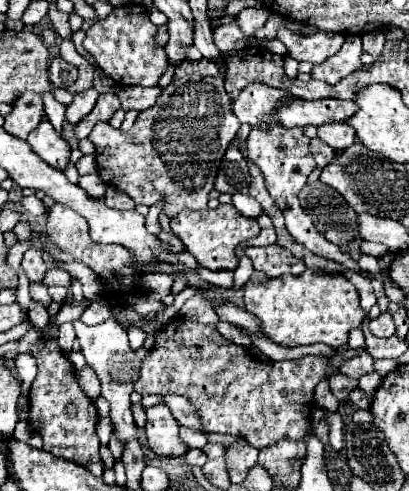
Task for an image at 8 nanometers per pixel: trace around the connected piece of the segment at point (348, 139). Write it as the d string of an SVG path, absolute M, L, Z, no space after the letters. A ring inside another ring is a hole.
M334 122L334 124L318 126L318 138L332 148L342 150L354 144L356 134L354 134L354 128L350 124Z

